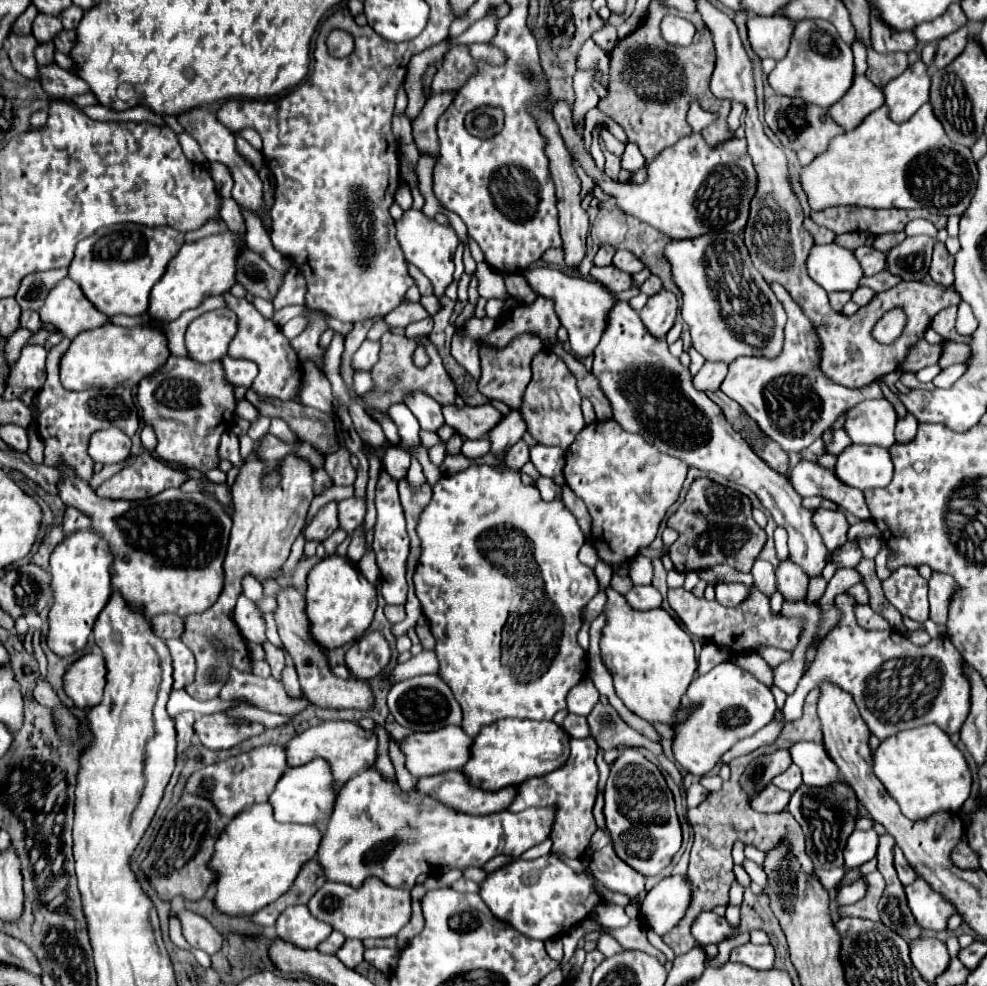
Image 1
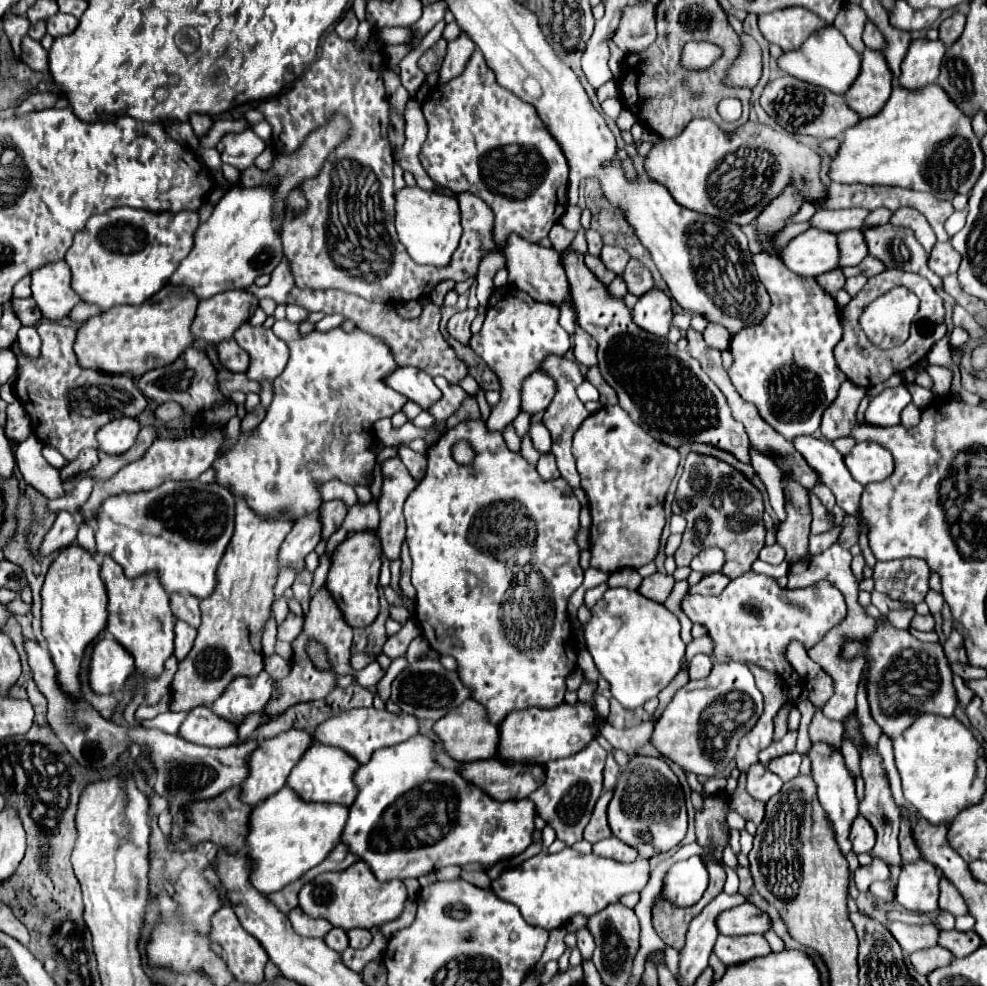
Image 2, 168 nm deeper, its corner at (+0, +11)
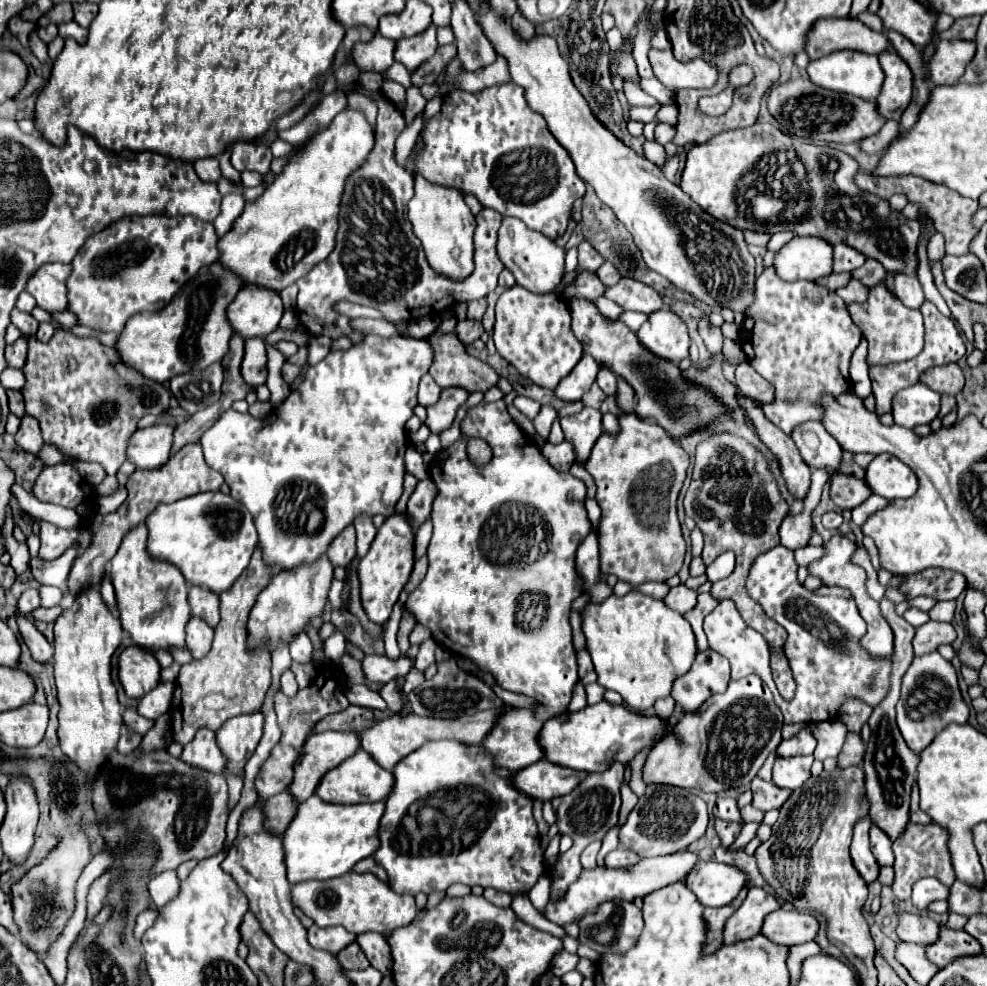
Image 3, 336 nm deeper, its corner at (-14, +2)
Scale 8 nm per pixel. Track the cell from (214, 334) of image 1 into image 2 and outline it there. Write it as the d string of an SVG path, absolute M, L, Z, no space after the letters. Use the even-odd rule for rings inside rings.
M244 289L218 293L200 301L192 323L192 333L196 339L218 345L224 339L232 339L234 331L248 323L256 309L258 299Z

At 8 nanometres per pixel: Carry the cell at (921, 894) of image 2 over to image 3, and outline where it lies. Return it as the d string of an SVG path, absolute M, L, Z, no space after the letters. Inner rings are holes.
M922 878L922 880L918 880L914 884L912 904L920 912L924 912L936 900L948 900L948 892L950 892L950 888L940 884L940 880L936 880L936 878Z

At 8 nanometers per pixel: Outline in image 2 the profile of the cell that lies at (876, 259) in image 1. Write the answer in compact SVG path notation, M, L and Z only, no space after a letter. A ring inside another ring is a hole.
M840 231L836 233L838 239L838 267L848 267L848 265L858 265L866 255L866 241L862 239L860 231Z

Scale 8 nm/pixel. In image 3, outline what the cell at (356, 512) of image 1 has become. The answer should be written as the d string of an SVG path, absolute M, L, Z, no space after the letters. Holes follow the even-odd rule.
M354 526L344 528L344 532L340 532L340 536L336 536L336 540L332 540L332 544L328 544L326 554L332 562L332 566L346 566L352 560L352 556L356 556Z

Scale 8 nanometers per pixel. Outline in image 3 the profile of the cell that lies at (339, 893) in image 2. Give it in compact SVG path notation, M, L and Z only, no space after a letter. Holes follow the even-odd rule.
M348 872L340 878L330 878L324 882L318 882L318 880L300 882L292 888L292 902L306 916L310 916L320 928L344 926L352 934L392 932L396 928L404 928L404 926L412 924L412 920L418 916L414 896L396 894L378 876L356 874L356 872Z

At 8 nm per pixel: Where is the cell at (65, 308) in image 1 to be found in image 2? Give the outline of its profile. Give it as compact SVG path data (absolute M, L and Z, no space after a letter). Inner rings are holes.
M66 261L46 263L30 273L32 277L32 299L40 307L46 319L58 321L68 315L68 311L80 301L74 291L70 291L70 267Z

